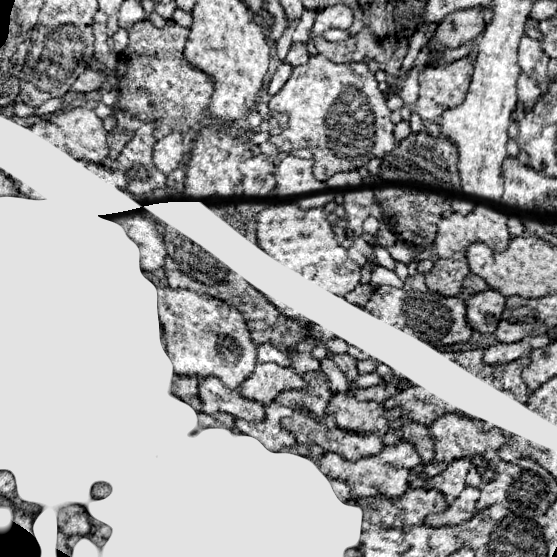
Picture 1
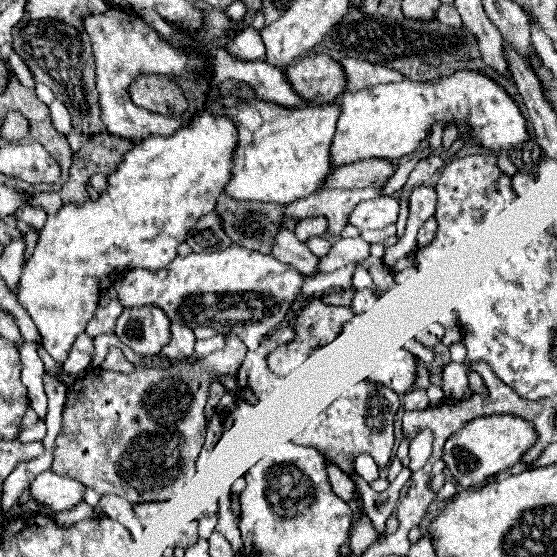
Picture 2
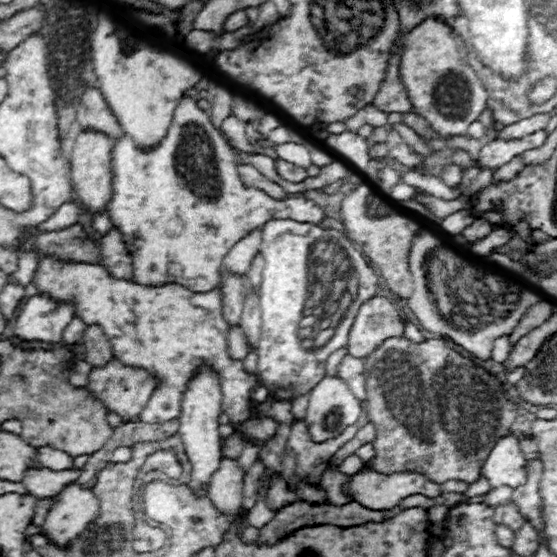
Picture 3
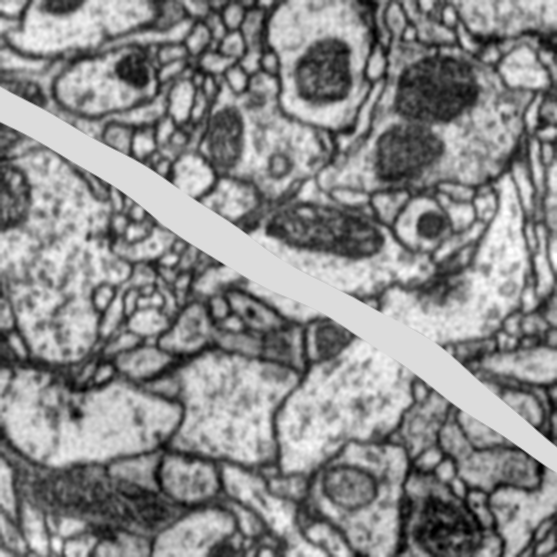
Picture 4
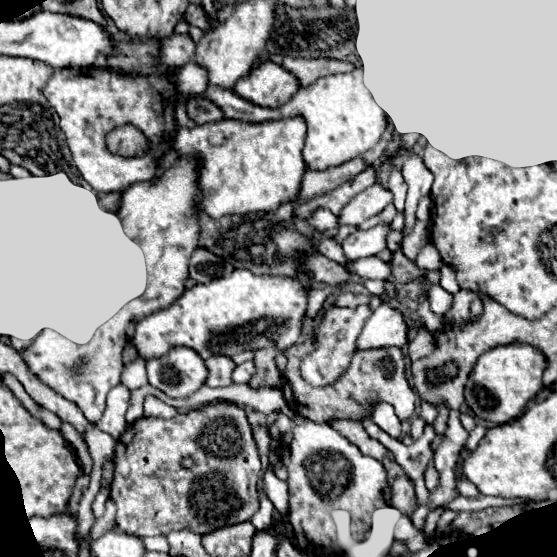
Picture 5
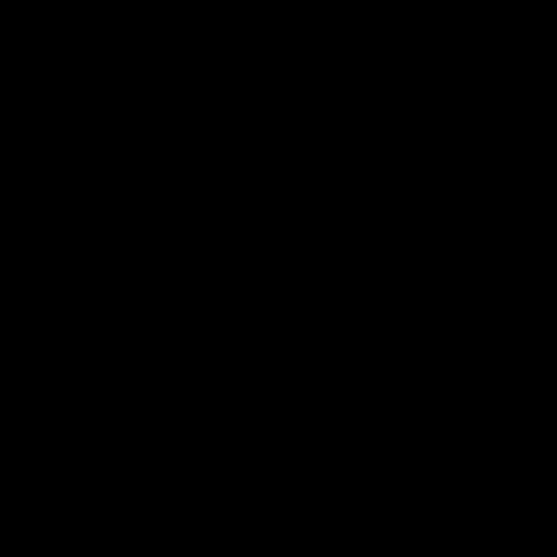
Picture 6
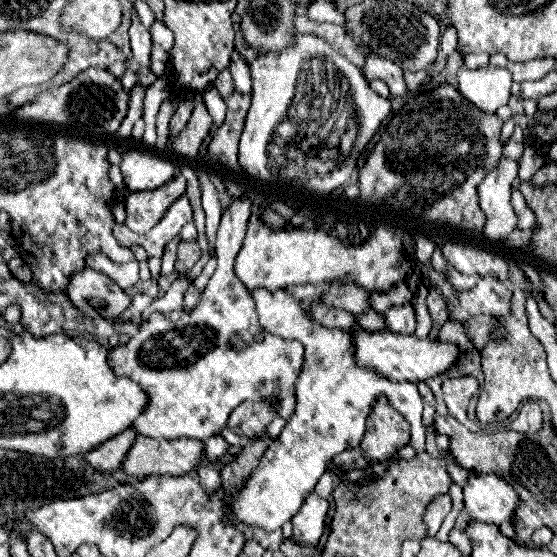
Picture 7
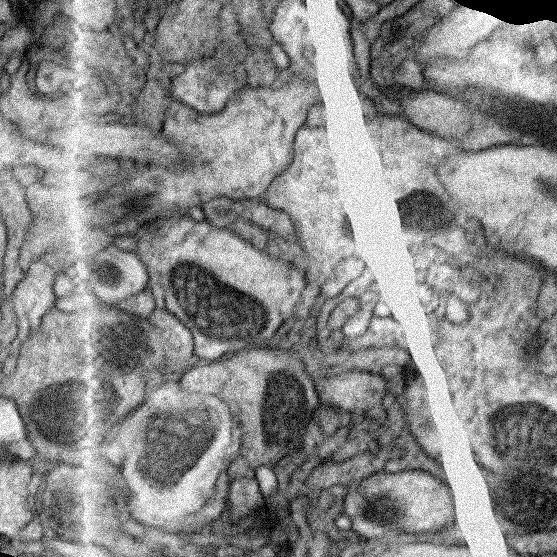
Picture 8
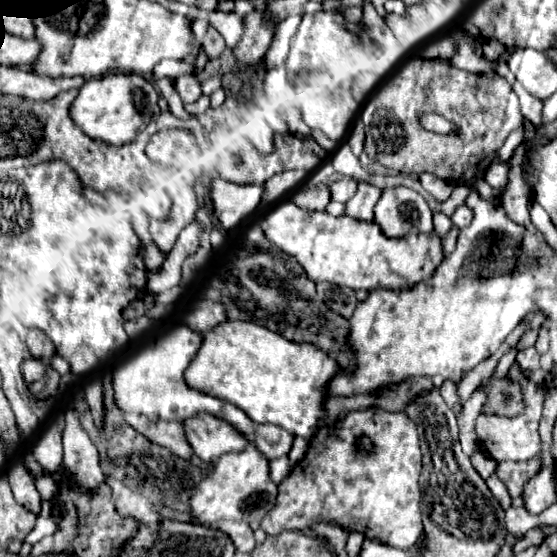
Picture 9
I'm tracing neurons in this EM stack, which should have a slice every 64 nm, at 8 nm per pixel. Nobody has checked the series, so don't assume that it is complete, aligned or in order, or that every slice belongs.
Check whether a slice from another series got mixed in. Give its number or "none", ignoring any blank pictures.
1

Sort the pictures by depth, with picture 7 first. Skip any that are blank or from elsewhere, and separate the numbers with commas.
7, 3, 8, 4, 2, 5, 9

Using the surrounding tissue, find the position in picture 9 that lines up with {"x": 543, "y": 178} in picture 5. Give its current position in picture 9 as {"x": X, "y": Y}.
{"x": 2, "y": 287}

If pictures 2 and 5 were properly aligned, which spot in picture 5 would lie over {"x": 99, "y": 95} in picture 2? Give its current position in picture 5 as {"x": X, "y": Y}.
{"x": 76, "y": 159}

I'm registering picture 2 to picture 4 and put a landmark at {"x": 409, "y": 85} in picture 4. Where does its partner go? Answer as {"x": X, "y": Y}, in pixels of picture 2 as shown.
{"x": 177, "y": 460}

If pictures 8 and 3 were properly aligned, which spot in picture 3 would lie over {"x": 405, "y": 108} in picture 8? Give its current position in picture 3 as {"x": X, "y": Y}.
{"x": 98, "y": 215}

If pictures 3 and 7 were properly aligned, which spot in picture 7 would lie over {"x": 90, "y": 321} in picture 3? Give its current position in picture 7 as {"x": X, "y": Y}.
{"x": 317, "y": 470}

